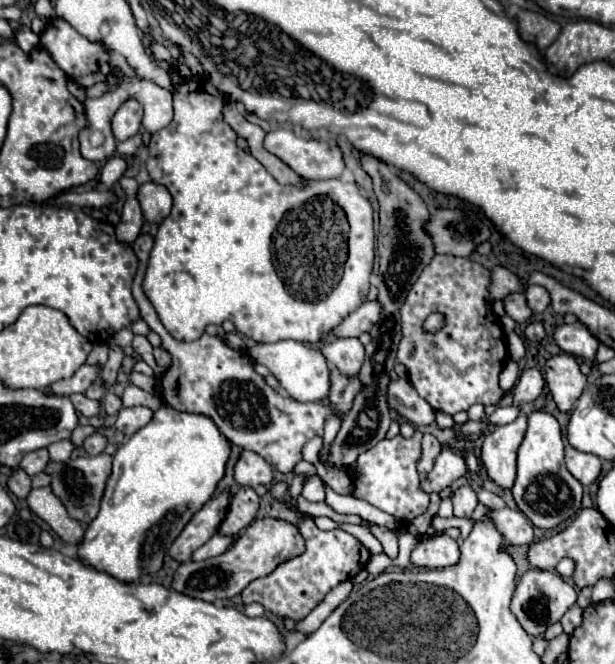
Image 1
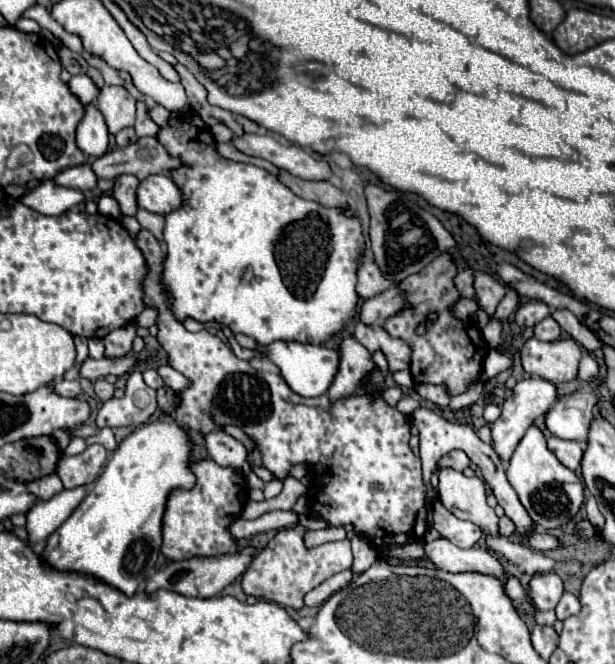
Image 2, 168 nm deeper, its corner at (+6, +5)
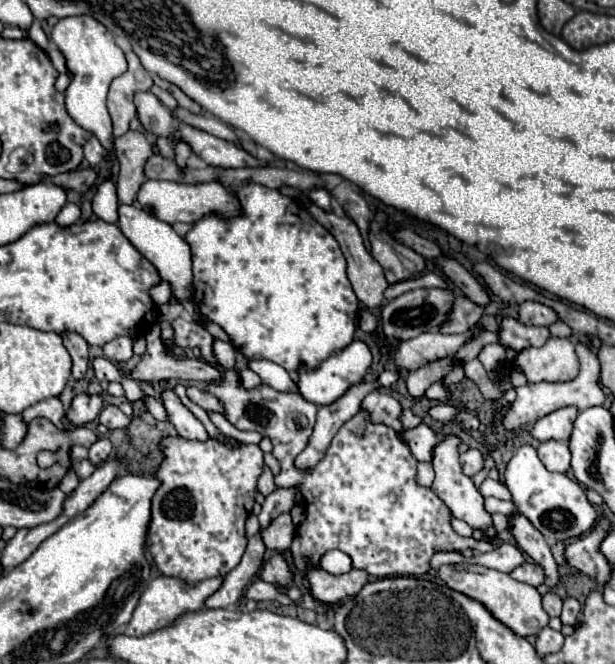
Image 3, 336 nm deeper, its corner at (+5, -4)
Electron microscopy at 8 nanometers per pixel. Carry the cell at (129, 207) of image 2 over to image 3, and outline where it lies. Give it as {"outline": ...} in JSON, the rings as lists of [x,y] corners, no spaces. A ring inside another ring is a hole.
{"outline":[[[129,130],[127,134],[115,140],[115,154],[121,164],[117,180],[119,204],[133,204],[141,184],[147,180],[143,174],[143,164],[153,154],[151,144],[141,132]]]}

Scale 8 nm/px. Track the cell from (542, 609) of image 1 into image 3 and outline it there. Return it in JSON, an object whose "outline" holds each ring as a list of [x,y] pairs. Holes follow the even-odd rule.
{"outline":[[[547,592],[543,596],[543,610],[549,616],[559,616],[561,614],[561,608],[563,608],[563,600],[555,592]]]}

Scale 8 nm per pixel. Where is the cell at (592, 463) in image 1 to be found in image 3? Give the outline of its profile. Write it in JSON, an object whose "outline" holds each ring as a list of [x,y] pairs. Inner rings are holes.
{"outline":[[[547,440],[541,442],[539,448],[539,458],[545,464],[547,470],[551,472],[563,472],[567,474],[571,470],[571,450],[569,450],[569,442],[561,442],[561,440]]]}

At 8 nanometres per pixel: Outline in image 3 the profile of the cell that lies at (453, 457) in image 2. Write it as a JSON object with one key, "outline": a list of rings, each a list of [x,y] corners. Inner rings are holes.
{"outline":[[[469,448],[461,454],[461,468],[465,476],[475,476],[479,470],[483,470],[483,454],[479,450]]]}

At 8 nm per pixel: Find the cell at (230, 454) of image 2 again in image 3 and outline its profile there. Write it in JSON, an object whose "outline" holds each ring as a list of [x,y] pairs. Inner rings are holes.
{"outline":[[[173,390],[163,392],[161,398],[163,398],[163,404],[167,408],[169,422],[177,428],[181,438],[197,440],[197,442],[207,442],[209,440],[209,434],[207,434],[205,426],[179,402],[179,398],[175,396]]]}

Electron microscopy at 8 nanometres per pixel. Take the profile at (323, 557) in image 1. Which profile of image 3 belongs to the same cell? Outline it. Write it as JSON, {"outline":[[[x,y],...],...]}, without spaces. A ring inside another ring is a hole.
{"outline":[[[281,552],[273,554],[267,562],[263,562],[259,570],[259,580],[273,584],[277,590],[289,588],[289,584],[293,582],[293,570],[289,568],[289,562]]]}

